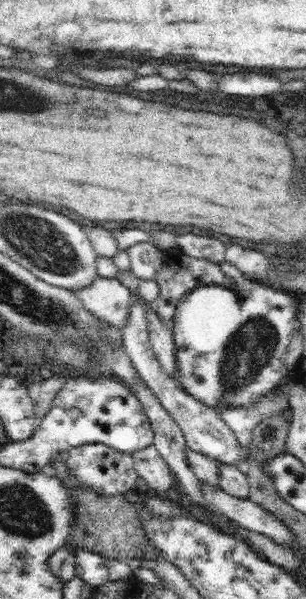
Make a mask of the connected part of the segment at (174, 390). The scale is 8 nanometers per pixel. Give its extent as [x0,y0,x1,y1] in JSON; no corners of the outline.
[123,293,248,466]

